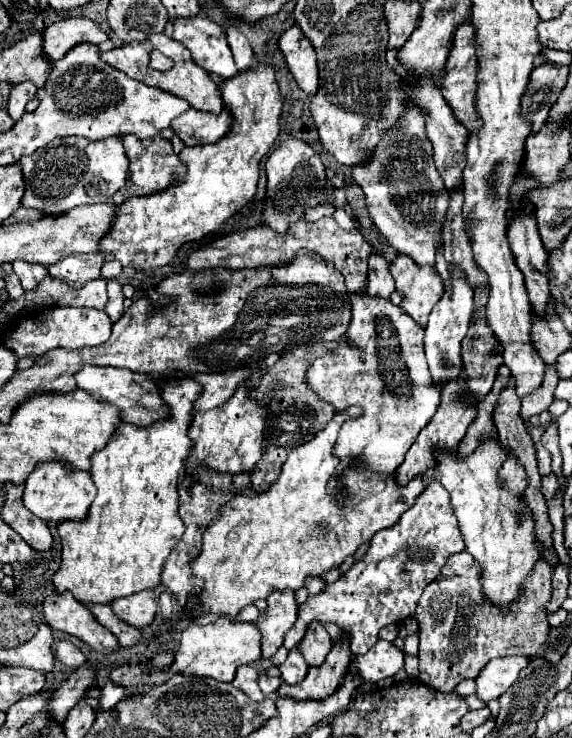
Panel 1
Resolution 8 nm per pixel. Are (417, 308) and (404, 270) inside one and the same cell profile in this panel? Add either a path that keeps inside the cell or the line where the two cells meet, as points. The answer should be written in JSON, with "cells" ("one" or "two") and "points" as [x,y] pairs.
{"cells":"one","points":[[406,290]]}

